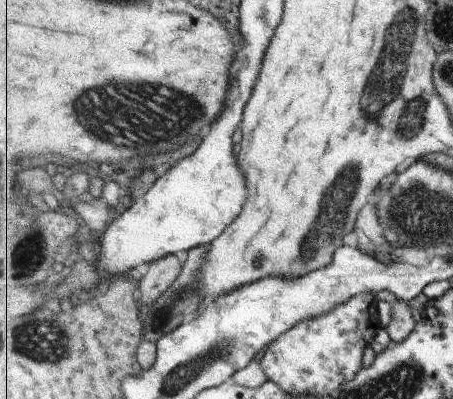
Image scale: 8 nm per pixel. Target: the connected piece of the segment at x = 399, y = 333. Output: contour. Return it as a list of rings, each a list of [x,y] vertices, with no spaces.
[[[387,290],[377,293],[376,299],[387,302],[391,306],[391,320],[385,327],[385,331],[394,342],[404,342],[417,325],[414,317],[412,317],[412,309],[410,309],[408,303],[401,301]]]

